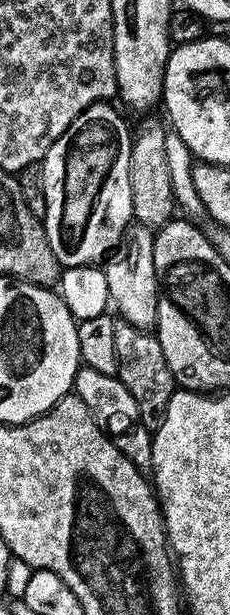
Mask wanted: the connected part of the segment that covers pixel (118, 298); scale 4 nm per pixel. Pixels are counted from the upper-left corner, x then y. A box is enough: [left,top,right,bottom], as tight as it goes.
[105,225,162,330]

